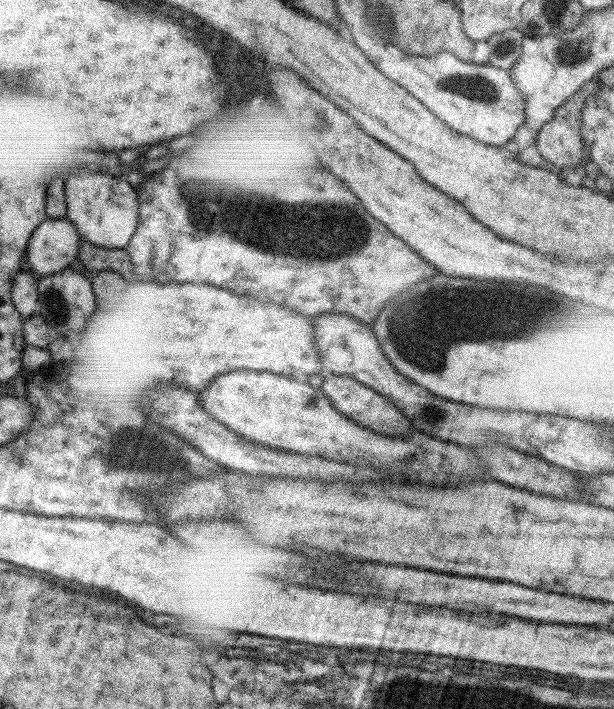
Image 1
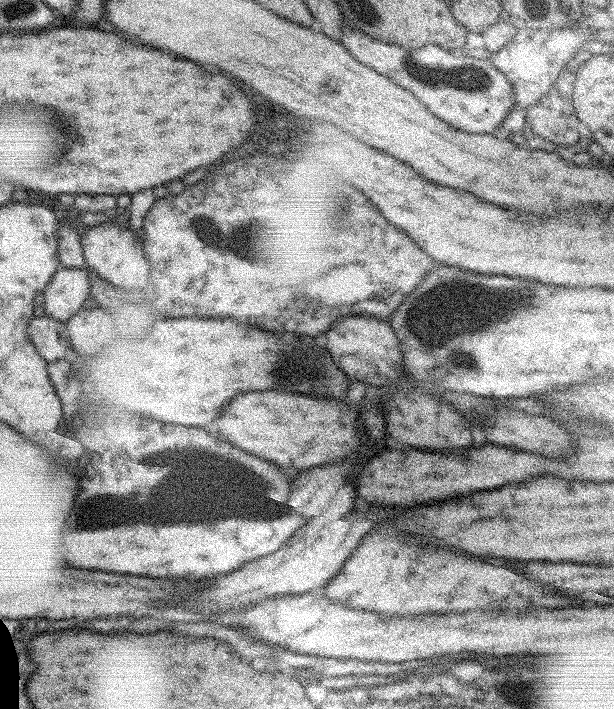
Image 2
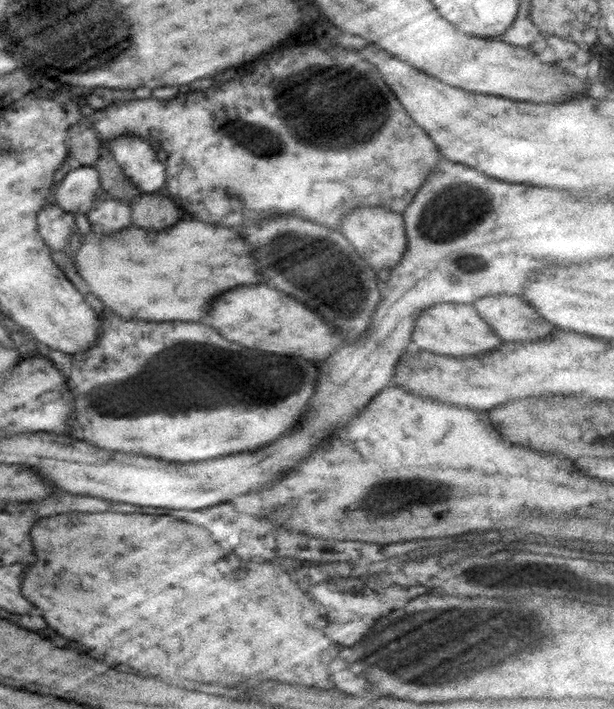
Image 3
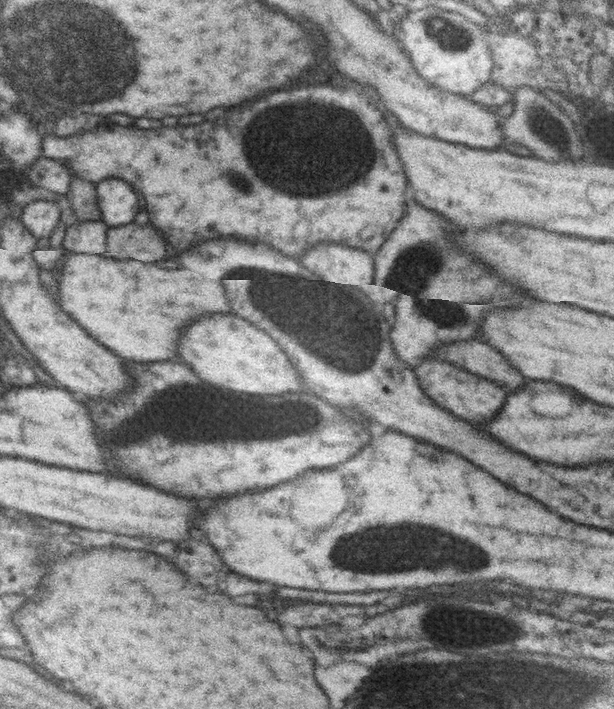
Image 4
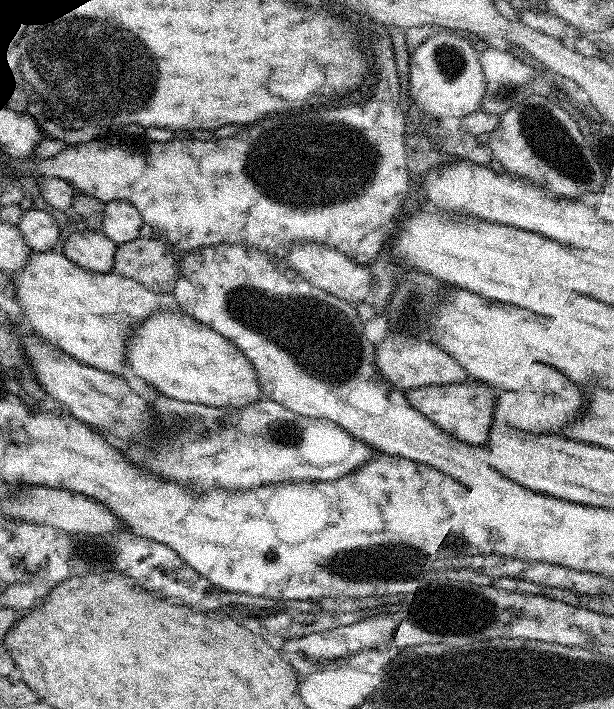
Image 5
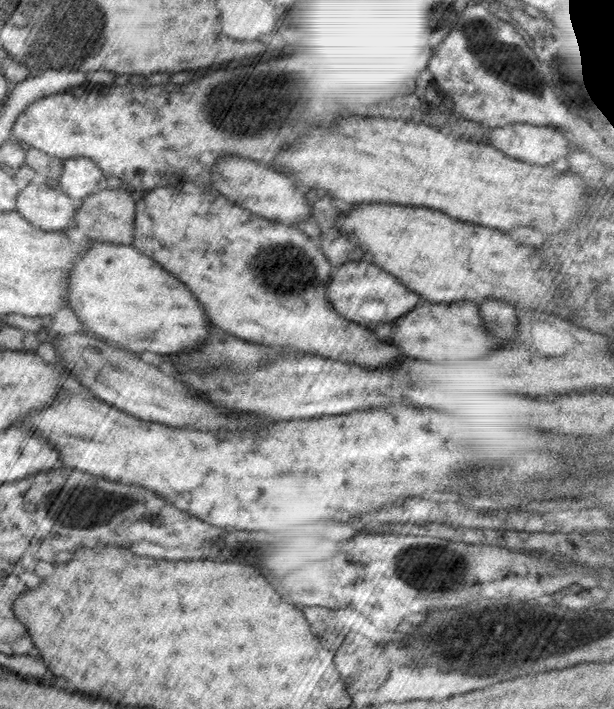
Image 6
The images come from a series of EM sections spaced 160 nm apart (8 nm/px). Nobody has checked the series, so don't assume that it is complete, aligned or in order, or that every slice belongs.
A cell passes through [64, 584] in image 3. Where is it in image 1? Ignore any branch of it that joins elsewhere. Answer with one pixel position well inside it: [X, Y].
[82, 665]

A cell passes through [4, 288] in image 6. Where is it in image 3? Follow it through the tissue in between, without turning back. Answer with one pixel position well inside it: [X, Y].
[172, 275]

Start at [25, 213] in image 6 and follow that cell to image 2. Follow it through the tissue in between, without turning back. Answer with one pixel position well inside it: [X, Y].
[89, 332]

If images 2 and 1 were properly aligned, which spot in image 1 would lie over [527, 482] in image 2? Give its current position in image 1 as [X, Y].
[479, 492]

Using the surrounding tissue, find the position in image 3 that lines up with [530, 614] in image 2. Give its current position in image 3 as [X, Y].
[515, 507]

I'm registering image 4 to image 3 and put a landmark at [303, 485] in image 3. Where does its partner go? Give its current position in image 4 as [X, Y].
[292, 530]

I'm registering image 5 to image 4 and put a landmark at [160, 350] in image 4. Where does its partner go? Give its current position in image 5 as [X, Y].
[139, 363]

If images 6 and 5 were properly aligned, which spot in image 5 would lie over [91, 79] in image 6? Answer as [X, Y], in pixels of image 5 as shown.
[142, 126]

